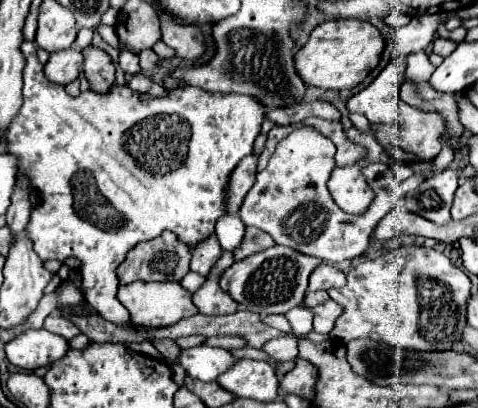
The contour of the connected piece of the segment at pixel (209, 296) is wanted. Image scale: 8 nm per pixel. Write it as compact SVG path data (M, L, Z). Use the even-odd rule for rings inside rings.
M222 251L222 257L212 267L212 273L206 275L202 287L194 293L194 305L200 313L206 315L228 315L238 311L238 303L220 287L220 275L234 263L234 255L230 251Z

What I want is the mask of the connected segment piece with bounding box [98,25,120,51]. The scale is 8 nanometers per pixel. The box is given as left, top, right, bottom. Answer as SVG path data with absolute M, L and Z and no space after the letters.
M100 25L98 26L98 32L106 43L120 51L119 40L116 35L115 27Z

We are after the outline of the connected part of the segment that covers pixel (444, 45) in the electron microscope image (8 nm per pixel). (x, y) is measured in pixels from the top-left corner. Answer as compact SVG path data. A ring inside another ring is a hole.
M438 37L438 39L434 39L434 53L442 55L442 57L448 57L456 49L456 45L458 43L452 43L452 41L446 41L446 39Z

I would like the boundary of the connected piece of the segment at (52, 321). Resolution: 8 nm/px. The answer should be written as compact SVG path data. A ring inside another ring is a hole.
M48 315L48 319L44 321L44 329L50 333L56 333L64 339L72 339L74 335L78 335L80 331L76 329L76 325L68 319L64 319L62 315Z

